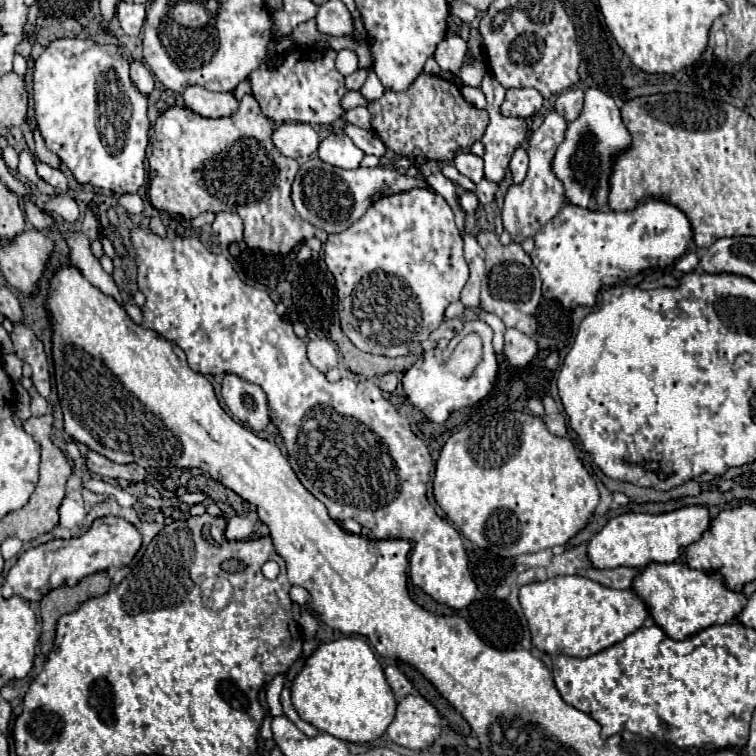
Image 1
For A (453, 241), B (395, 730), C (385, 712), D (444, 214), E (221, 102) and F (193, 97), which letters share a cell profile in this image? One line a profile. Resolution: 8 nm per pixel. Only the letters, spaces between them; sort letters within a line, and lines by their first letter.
A D
B
C
E F

